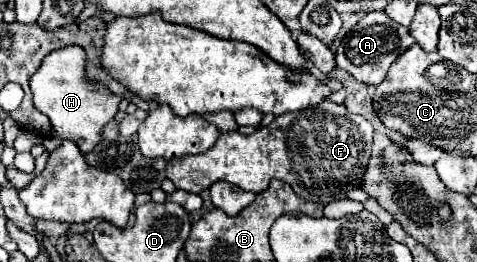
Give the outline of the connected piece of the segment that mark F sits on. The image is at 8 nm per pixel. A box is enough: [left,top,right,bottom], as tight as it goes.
[167,99,373,205]

